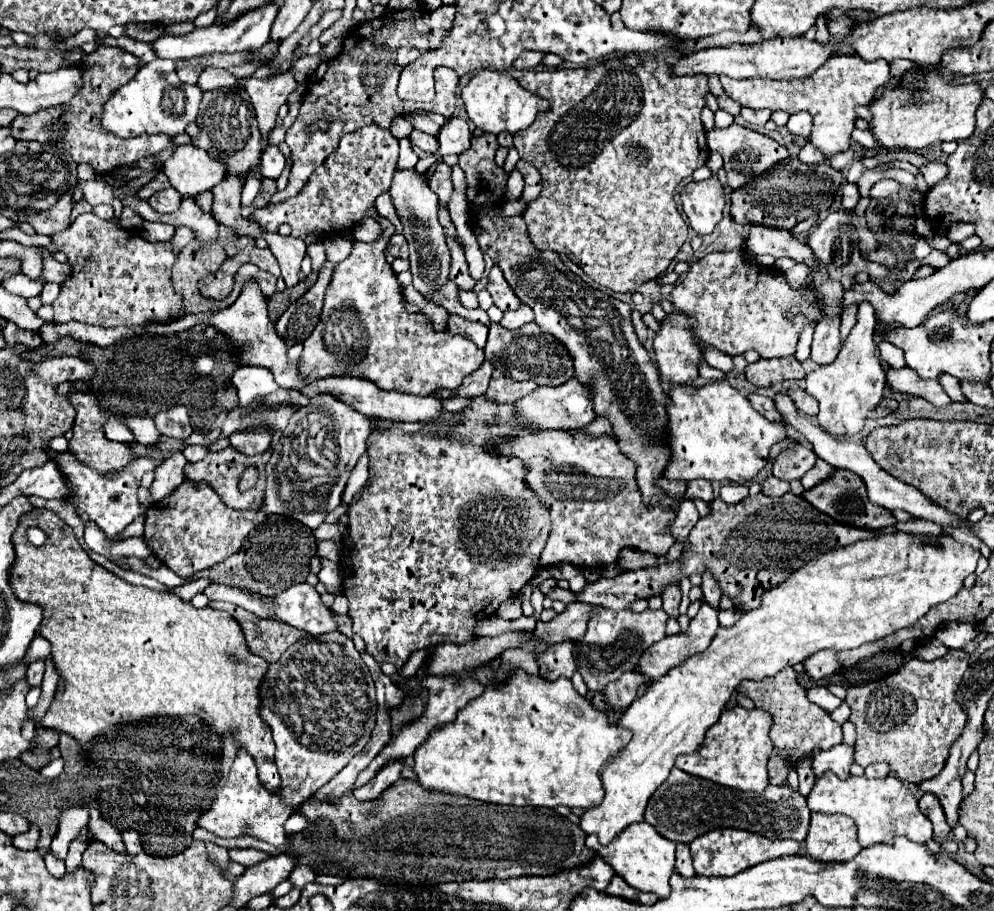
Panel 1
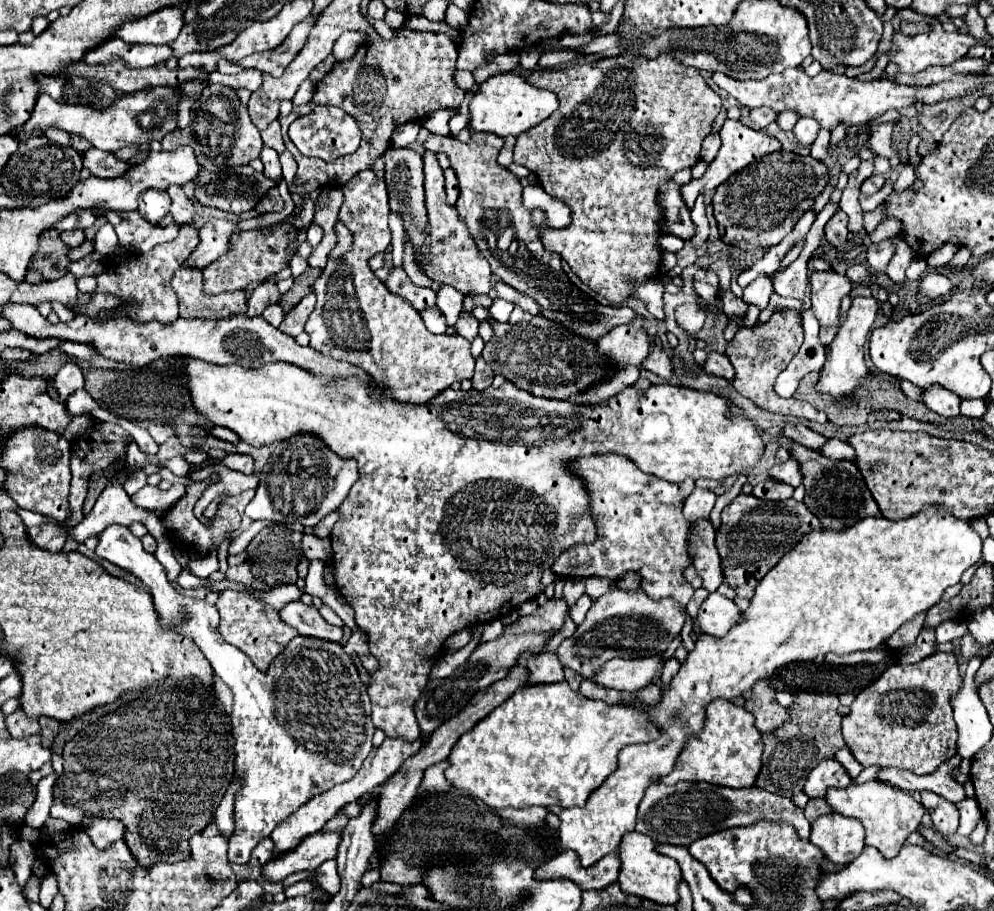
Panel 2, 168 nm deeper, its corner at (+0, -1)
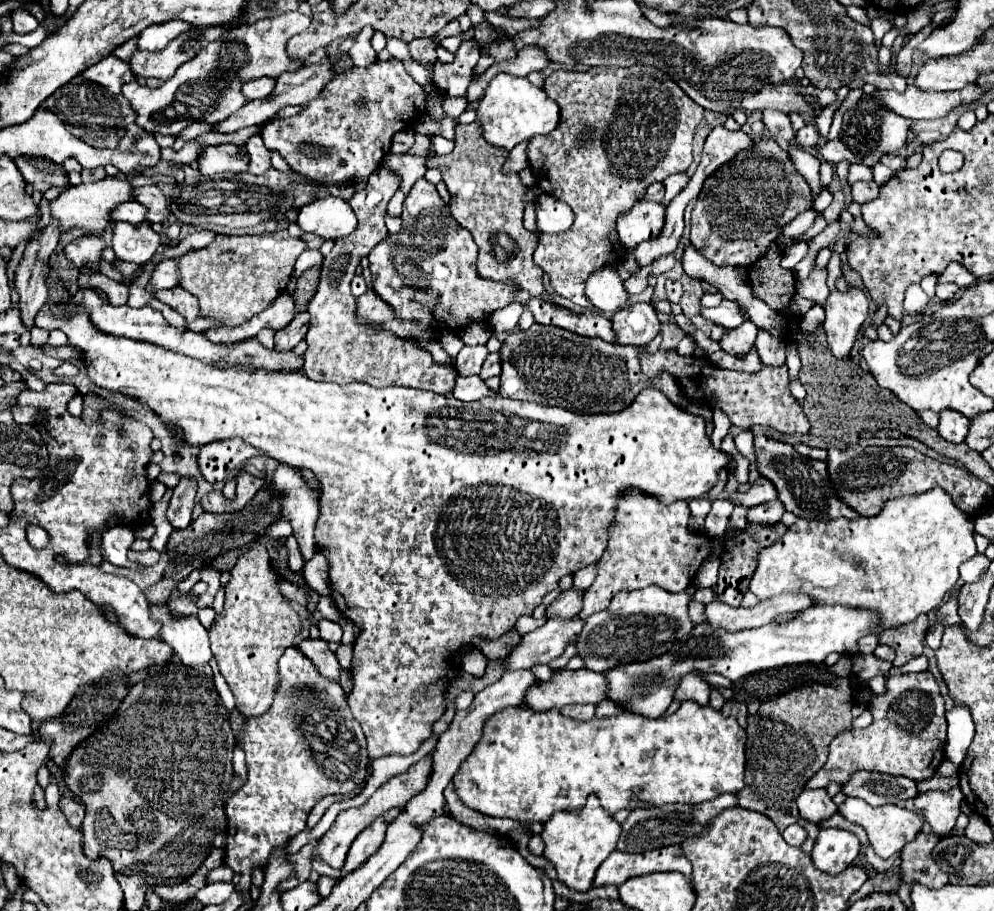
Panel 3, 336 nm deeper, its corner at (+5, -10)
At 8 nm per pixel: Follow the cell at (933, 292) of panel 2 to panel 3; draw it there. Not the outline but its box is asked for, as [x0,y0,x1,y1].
[936,284,958,302]

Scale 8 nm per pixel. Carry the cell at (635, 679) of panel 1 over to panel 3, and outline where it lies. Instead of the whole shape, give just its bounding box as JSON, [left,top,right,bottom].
[560,704,596,720]

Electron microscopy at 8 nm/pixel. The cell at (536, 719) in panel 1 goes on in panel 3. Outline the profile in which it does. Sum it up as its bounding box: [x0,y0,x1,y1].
[452,700,746,824]

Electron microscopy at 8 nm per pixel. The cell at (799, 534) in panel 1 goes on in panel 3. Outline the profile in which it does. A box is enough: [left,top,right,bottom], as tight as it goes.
[718,522,788,606]

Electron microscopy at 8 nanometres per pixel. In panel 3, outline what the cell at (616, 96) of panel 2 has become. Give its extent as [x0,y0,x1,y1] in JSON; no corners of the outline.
[528,64,702,310]

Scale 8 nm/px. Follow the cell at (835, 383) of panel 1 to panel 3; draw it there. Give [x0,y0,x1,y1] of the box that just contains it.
[824,288,868,360]

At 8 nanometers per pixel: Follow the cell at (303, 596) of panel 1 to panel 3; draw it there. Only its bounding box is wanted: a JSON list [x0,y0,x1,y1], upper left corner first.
[298,638,340,680]

